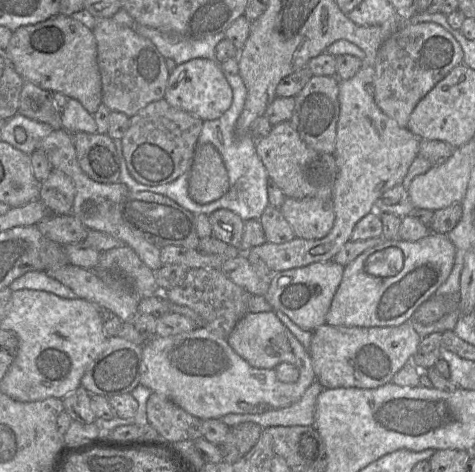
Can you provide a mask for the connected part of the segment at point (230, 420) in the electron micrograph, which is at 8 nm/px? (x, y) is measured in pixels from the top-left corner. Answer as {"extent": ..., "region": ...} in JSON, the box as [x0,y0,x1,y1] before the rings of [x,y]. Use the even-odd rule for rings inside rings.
{"extent":[220,381,323,428],"region":[[[315,381],[297,402],[288,407],[270,410],[261,414],[227,414],[221,417],[220,420],[229,427],[245,422],[258,424],[262,428],[312,426],[314,424],[317,397],[323,390],[323,386]]]}

